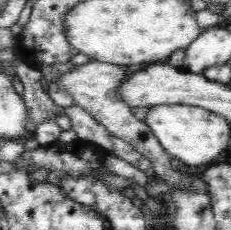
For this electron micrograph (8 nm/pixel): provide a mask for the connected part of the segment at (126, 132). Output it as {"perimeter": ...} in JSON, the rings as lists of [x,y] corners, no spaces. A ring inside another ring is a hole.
{"perimeter":[[[93,59],[86,64],[78,65],[54,82],[72,95],[74,103],[89,111],[93,118],[97,119],[97,122],[101,123],[113,136],[129,142],[139,152],[151,158],[155,162],[155,179],[162,180],[170,186],[175,186],[187,182],[189,178],[185,178],[184,175],[172,169],[166,150],[161,146],[151,128],[134,117],[131,103],[125,97],[122,97],[122,85],[126,84],[131,76],[134,76],[135,71],[144,67],[145,65],[119,65],[115,62]]]}

